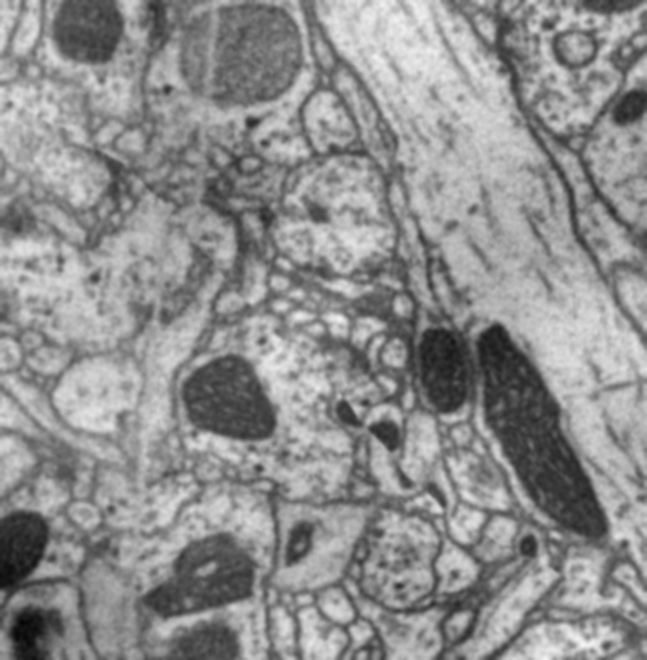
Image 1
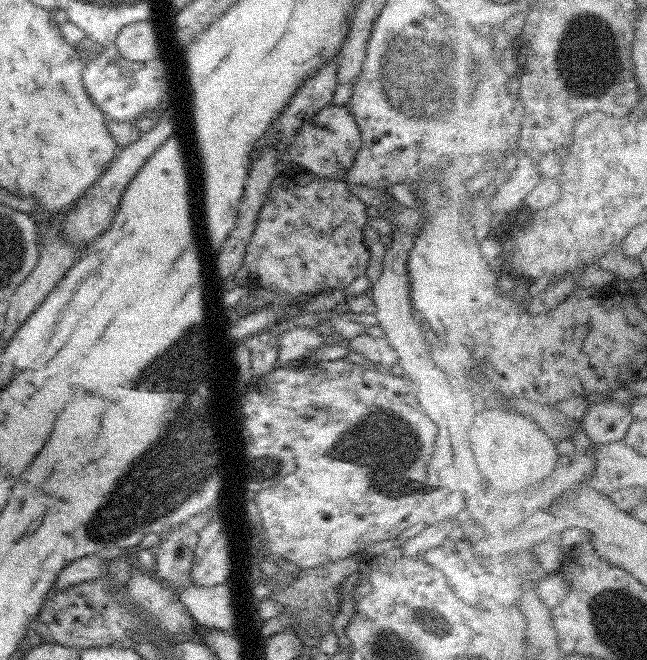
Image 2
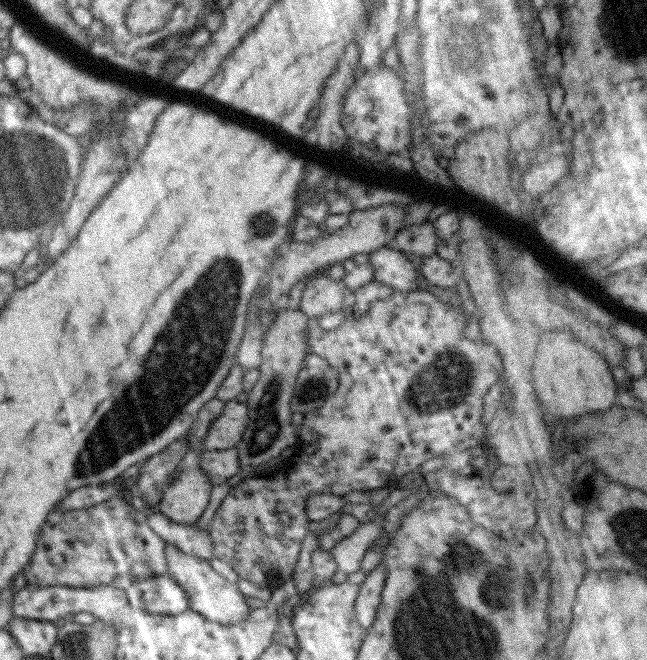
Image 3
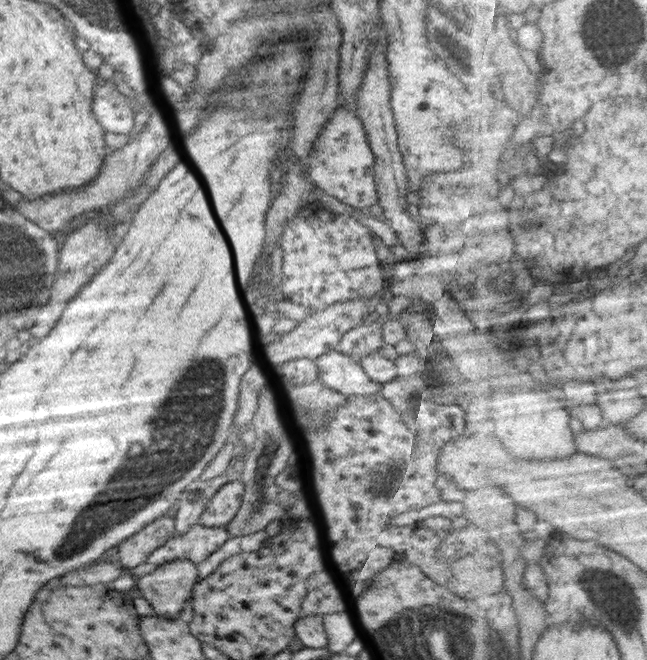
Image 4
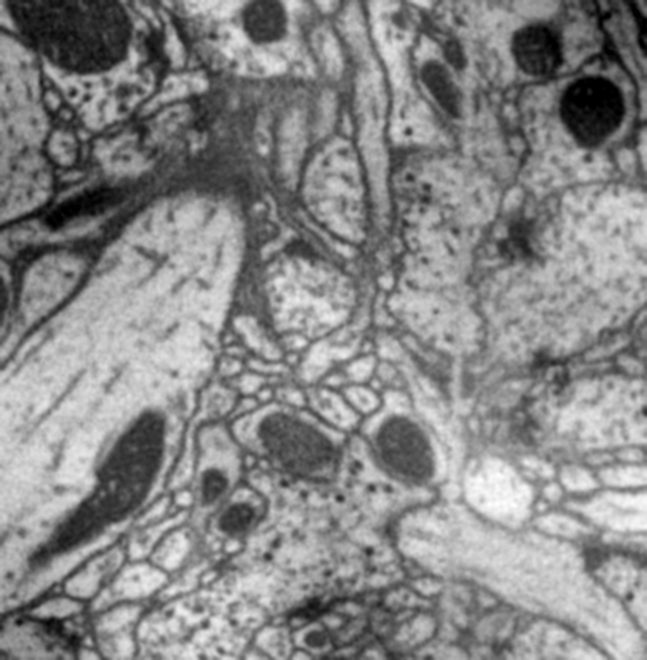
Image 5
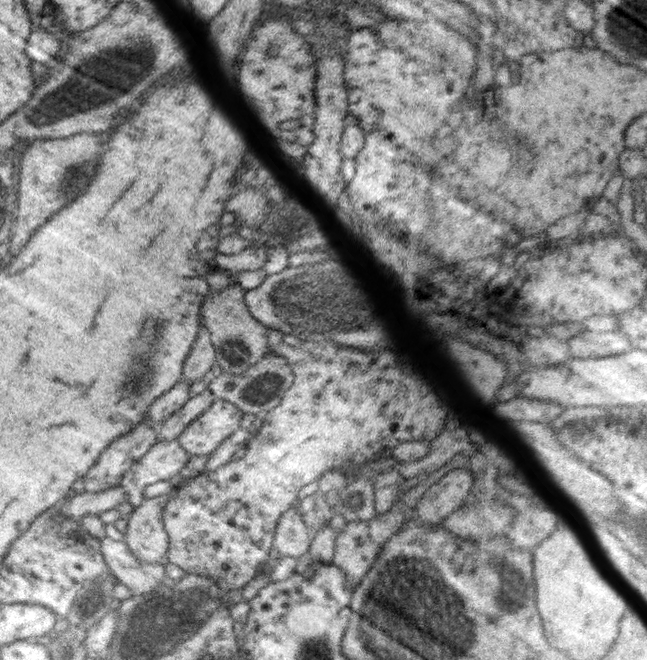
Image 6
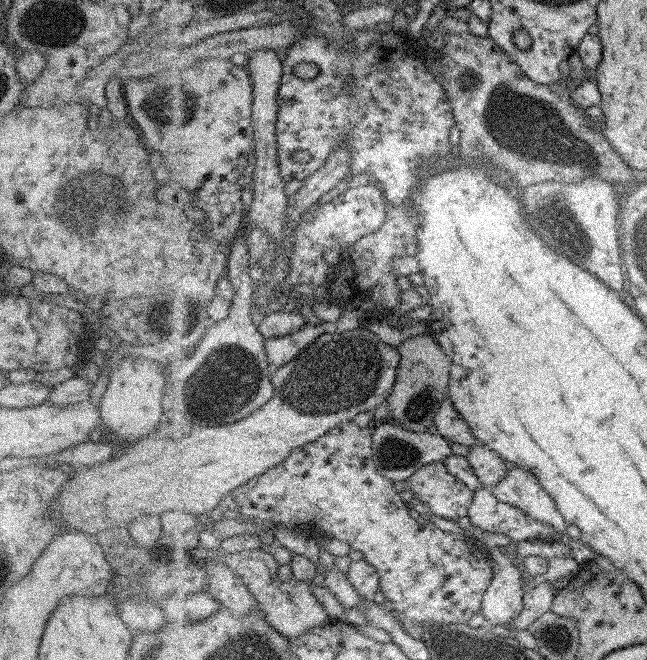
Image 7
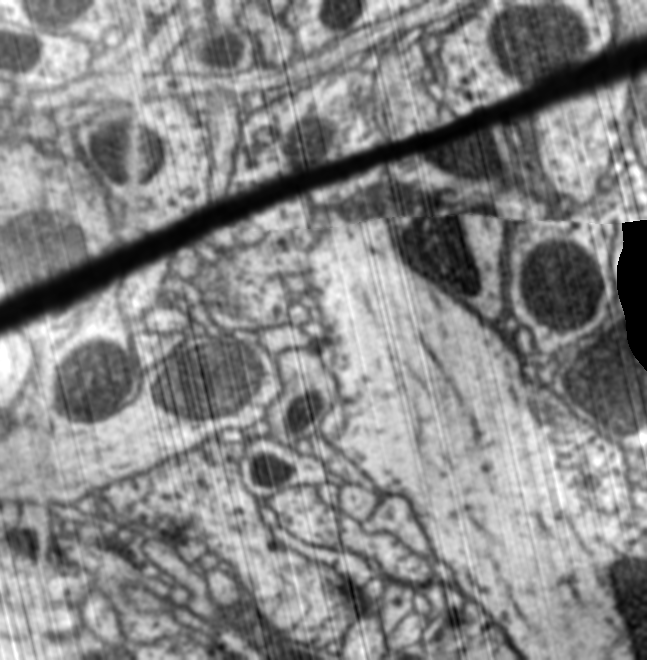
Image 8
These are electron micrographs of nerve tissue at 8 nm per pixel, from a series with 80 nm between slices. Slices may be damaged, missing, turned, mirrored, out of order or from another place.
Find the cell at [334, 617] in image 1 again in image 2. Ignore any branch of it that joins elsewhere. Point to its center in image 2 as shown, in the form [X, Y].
[282, 648]

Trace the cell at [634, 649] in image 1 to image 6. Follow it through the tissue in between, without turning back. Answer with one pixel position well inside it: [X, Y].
[18, 656]

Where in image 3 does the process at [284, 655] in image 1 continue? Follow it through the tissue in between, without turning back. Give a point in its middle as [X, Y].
[365, 606]

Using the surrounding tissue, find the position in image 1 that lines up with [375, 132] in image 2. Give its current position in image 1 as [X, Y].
[286, 108]

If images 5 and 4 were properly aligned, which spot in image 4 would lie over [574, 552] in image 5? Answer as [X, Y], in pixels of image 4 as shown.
[609, 469]

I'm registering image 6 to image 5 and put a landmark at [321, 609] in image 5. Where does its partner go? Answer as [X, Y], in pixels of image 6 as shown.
[358, 470]

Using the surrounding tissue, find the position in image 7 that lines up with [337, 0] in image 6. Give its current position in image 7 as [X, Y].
[258, 42]

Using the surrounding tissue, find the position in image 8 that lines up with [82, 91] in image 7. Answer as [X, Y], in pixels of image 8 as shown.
[39, 130]

